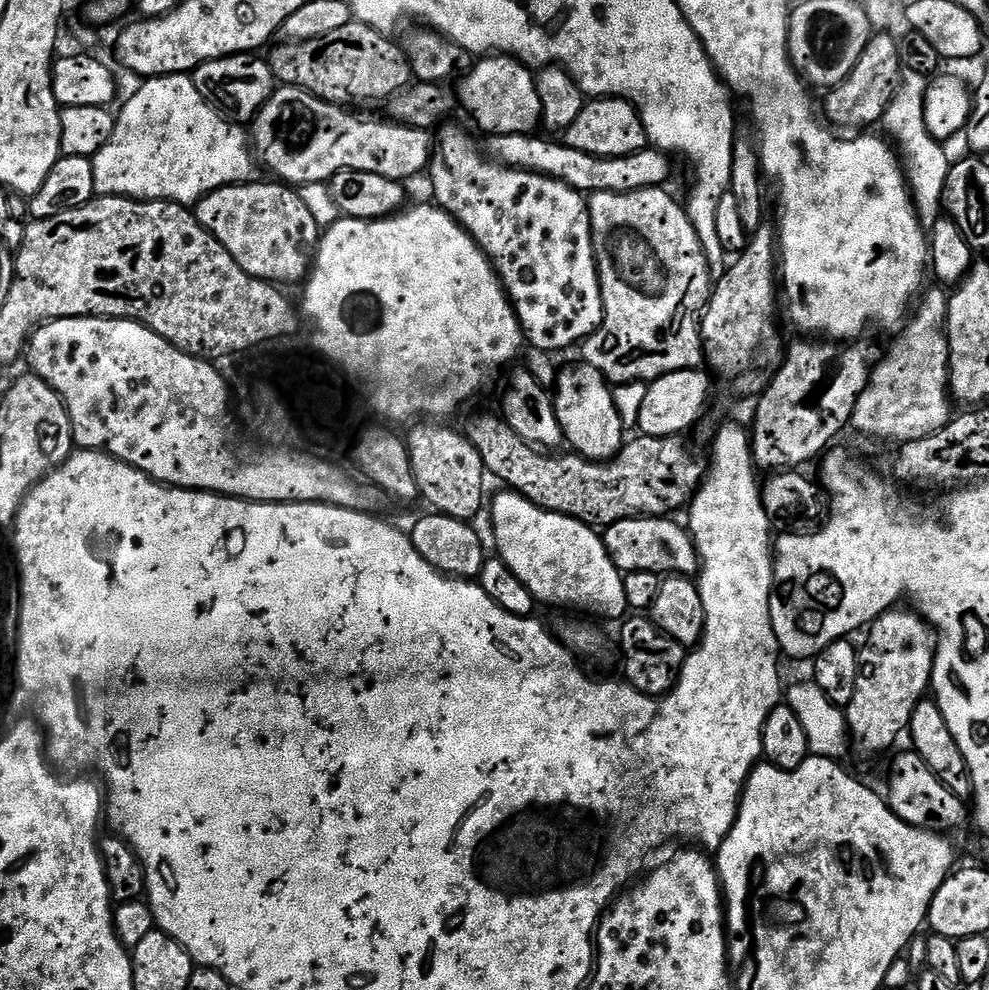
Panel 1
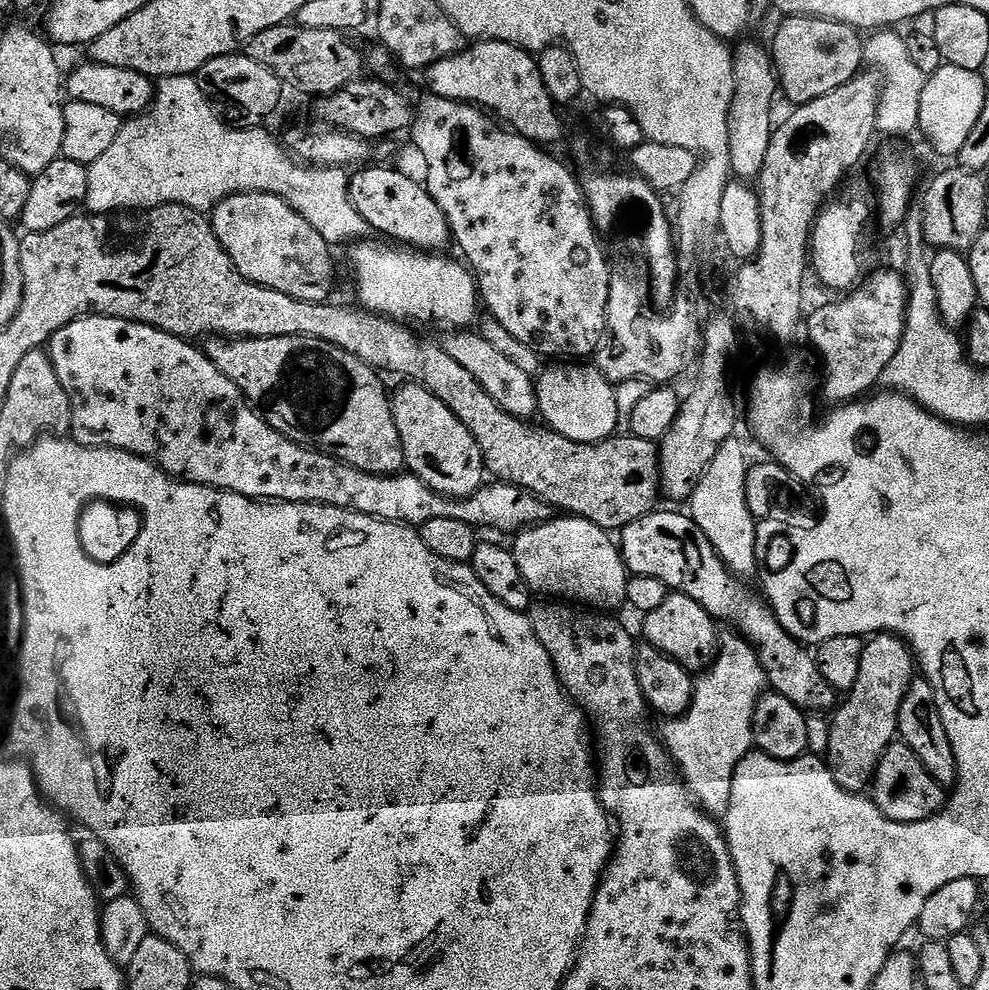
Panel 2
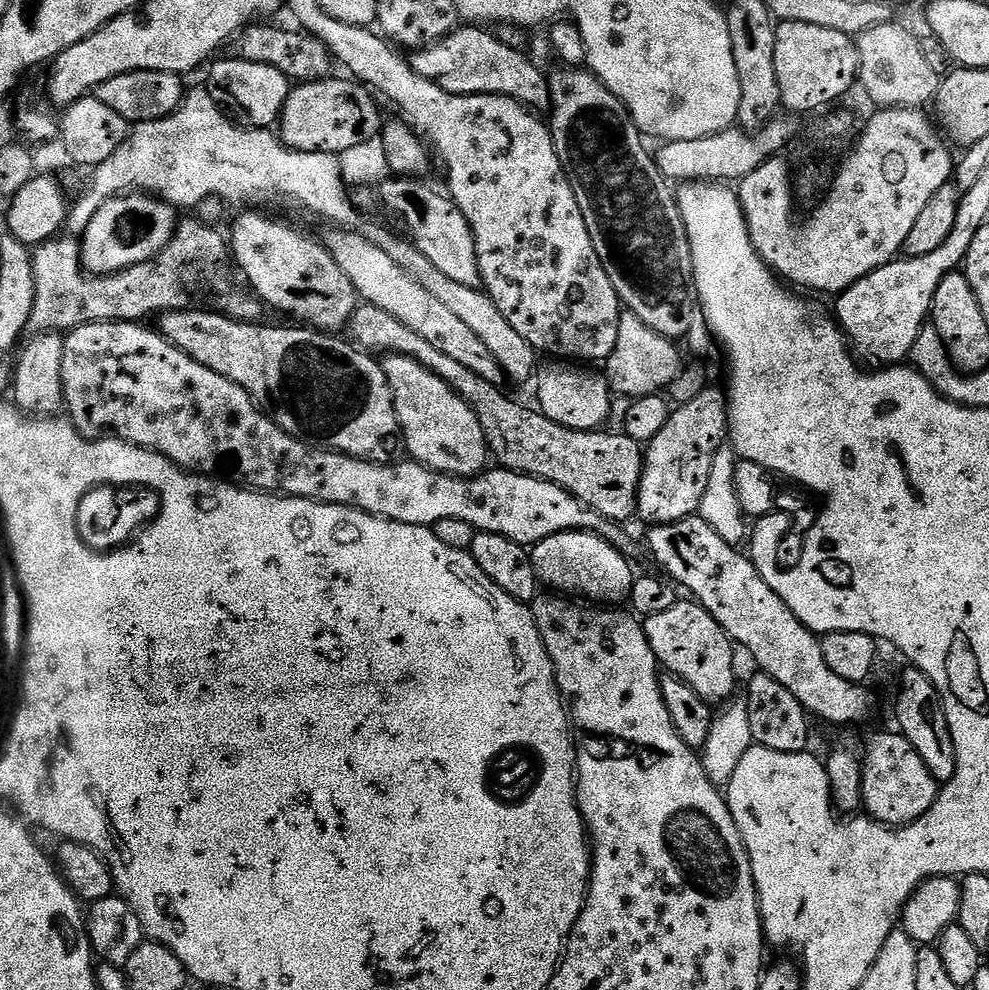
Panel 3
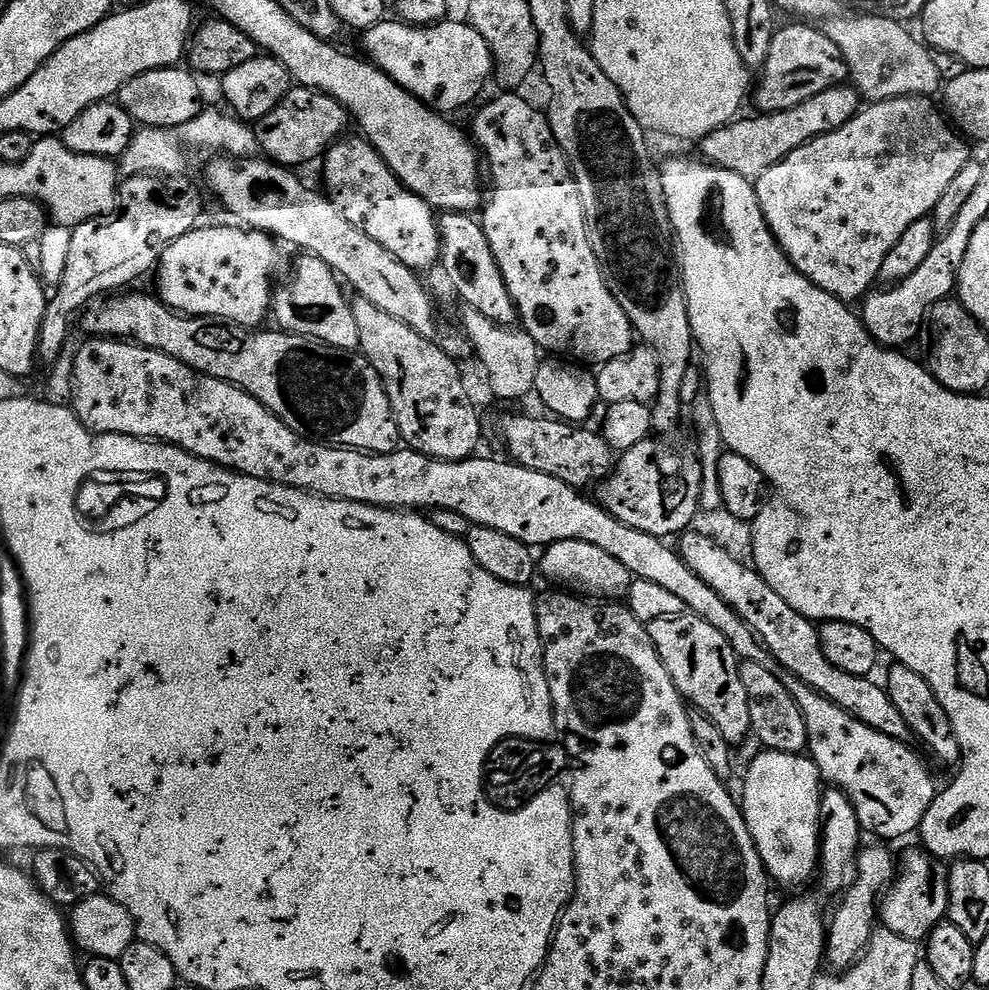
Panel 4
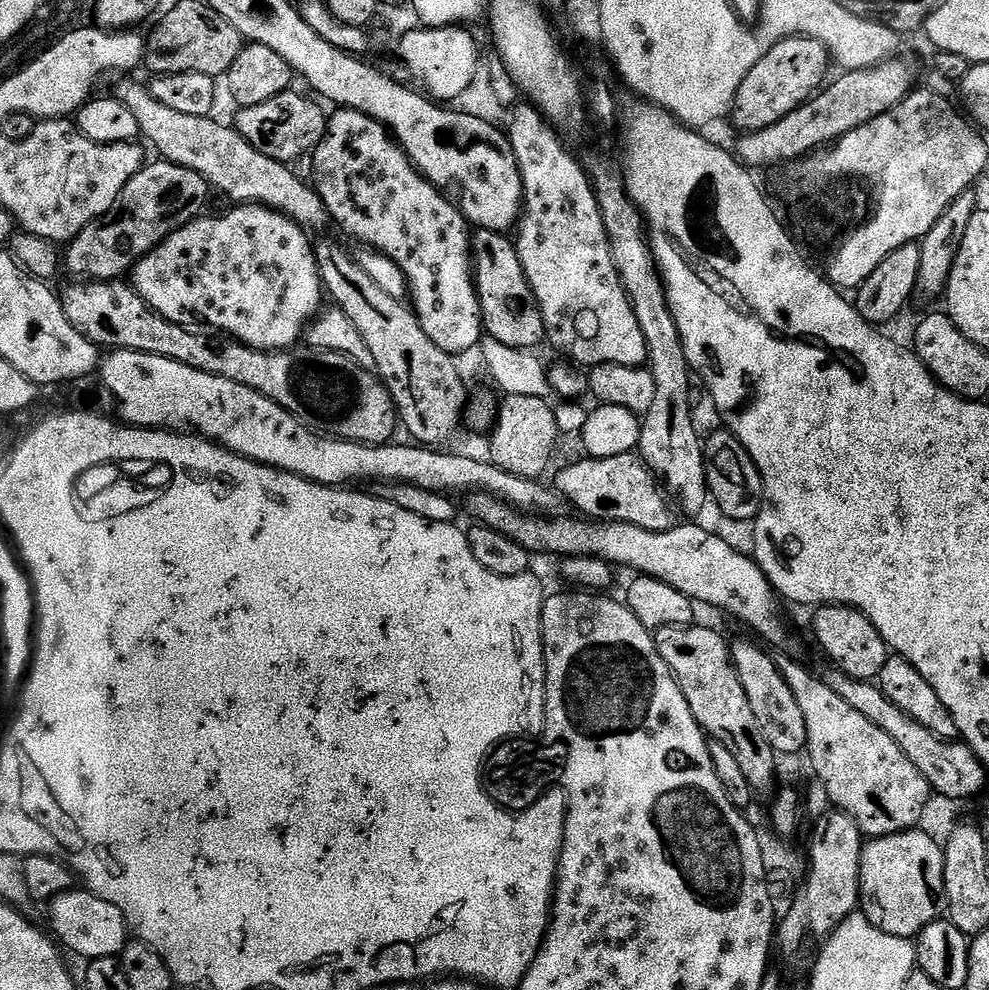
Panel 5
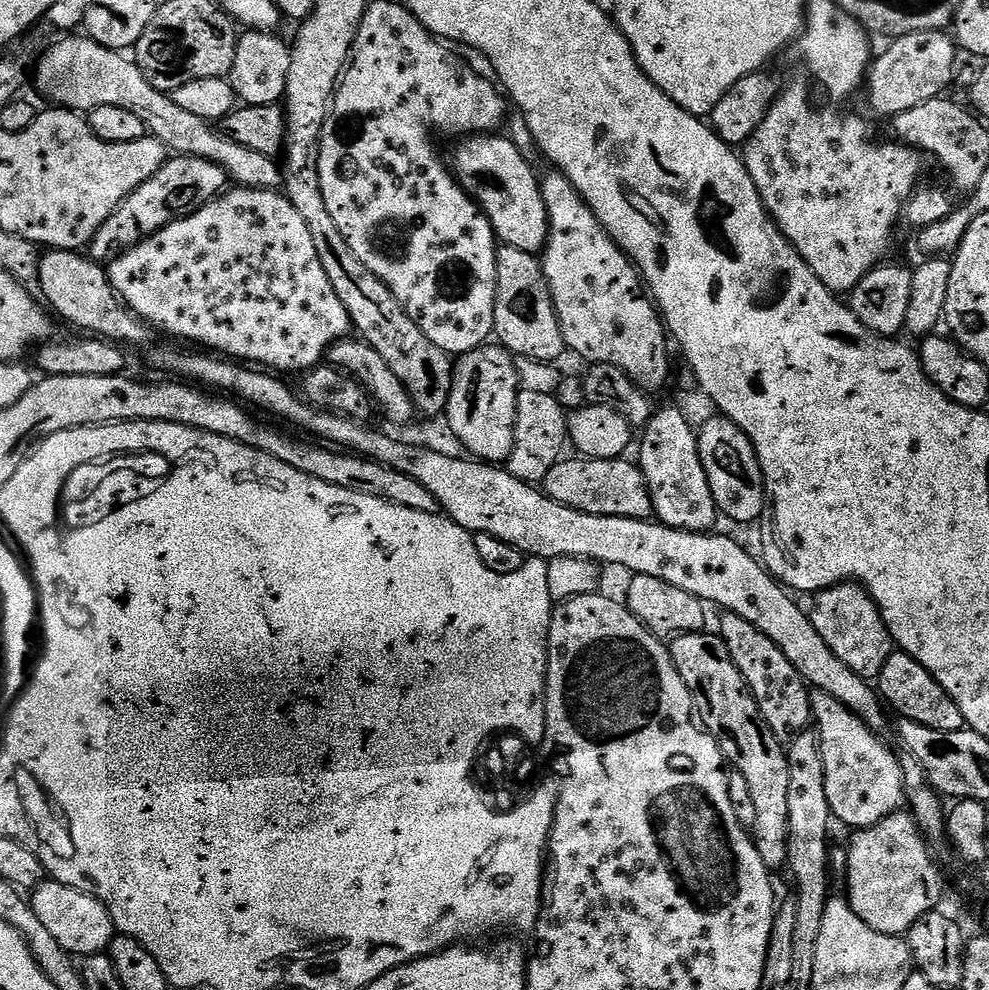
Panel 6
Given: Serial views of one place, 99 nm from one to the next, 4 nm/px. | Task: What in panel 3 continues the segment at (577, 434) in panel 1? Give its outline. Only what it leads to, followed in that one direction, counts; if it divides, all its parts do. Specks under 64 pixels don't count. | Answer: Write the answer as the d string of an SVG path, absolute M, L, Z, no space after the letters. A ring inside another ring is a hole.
M568 362L544 363L548 364L541 363L534 376L536 400L540 403L537 404L538 411L546 418L572 428L576 432L591 432L599 429L603 425L600 423L607 418L608 411L614 408L607 379L603 375L595 376L594 373L580 368L584 366L573 366Z

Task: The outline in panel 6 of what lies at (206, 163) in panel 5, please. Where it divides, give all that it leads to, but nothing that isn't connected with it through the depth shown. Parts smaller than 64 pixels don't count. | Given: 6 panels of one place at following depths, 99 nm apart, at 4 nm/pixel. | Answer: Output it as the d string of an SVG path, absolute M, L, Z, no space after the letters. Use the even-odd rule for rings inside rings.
M72 34L67 38L60 38L56 44L56 49L52 52L49 60L44 60L35 65L36 84L40 87L40 92L49 101L52 106L67 108L81 114L91 114L98 106L118 106L122 110L130 110L132 114L138 114L138 118L142 118L145 129L156 139L160 140L165 148L173 153L181 156L198 156L202 159L208 159L212 163L216 163L218 167L224 168L224 171L237 185L246 188L267 188L276 190L282 184L282 168L273 157L266 154L254 154L254 150L250 150L246 146L242 146L236 140L229 140L223 131L215 132L213 125L209 121L198 118L194 114L182 110L182 106L178 106L172 101L171 95L167 92L159 92L146 82L143 77L142 70L135 59L129 58L124 52L115 52L106 46L102 46L98 42L89 40L87 35Z

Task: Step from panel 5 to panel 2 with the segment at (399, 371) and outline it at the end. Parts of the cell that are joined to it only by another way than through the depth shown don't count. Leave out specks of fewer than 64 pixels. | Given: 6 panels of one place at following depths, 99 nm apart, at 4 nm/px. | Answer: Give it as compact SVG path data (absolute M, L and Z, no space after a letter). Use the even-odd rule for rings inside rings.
M404 382L391 397L394 422L404 451L404 463L411 475L422 478L426 486L438 490L443 496L473 496L486 483L486 469L482 450L474 442L474 434L434 393L424 385Z

